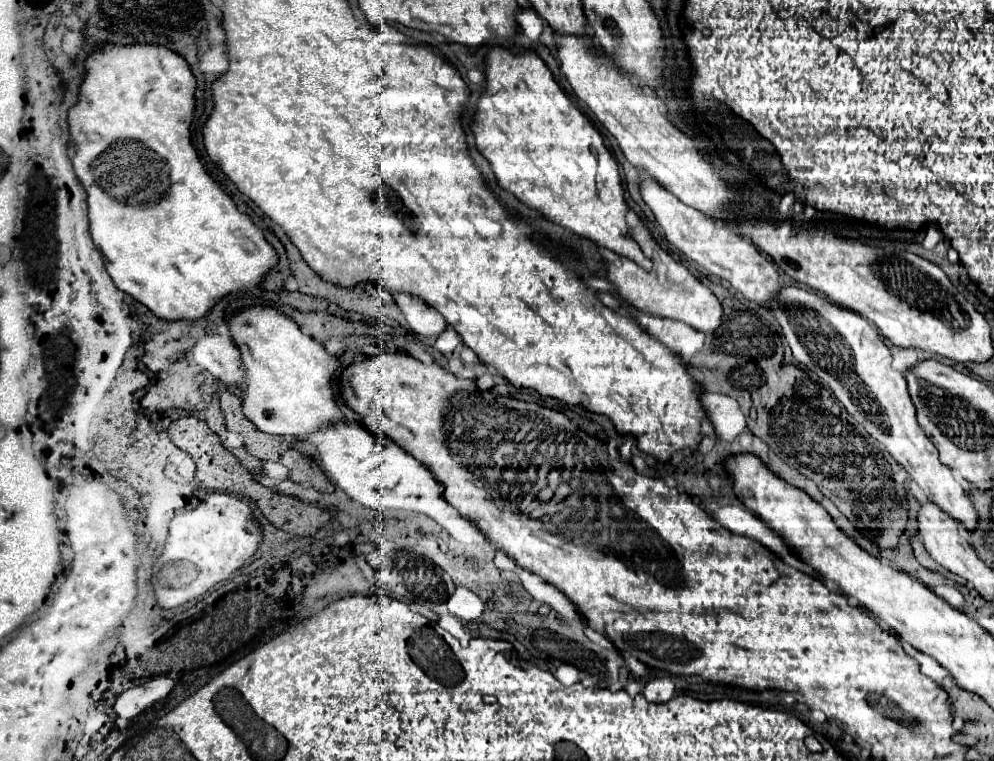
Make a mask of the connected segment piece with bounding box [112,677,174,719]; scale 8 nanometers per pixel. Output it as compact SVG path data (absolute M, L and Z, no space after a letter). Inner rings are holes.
M154 677L142 685L130 687L128 691L120 693L114 703L112 709L118 717L122 719L132 719L136 717L140 711L144 711L146 707L154 705L156 701L164 699L174 687L174 681L168 677Z

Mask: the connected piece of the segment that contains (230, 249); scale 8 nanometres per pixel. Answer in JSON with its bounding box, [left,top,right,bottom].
[68,43,278,321]

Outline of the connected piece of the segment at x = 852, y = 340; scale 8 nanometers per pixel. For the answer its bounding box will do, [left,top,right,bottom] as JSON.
[770,287,978,529]

